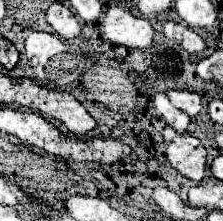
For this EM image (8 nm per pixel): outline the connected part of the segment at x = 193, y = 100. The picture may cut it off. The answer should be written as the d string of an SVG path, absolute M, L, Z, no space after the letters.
M168 91L168 97L170 97L174 107L182 109L190 117L196 117L200 113L200 109L202 109L202 101L200 101L198 93L192 93L192 91Z

